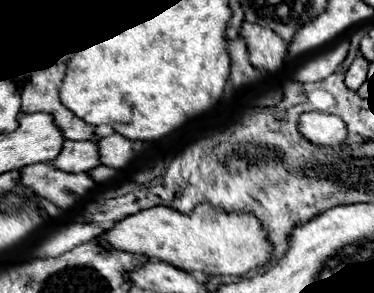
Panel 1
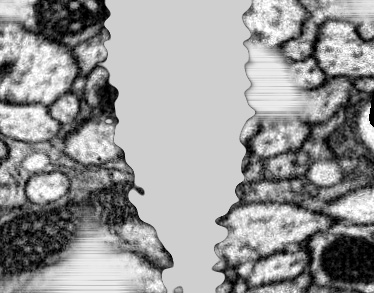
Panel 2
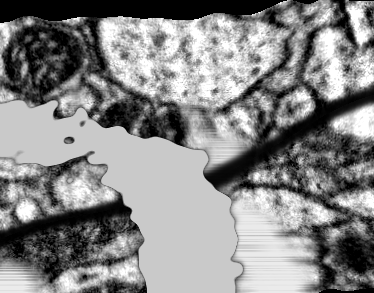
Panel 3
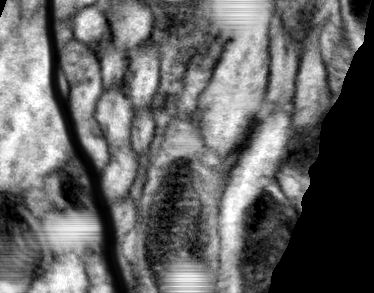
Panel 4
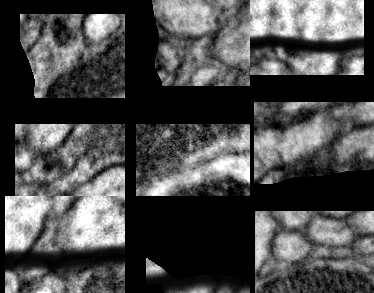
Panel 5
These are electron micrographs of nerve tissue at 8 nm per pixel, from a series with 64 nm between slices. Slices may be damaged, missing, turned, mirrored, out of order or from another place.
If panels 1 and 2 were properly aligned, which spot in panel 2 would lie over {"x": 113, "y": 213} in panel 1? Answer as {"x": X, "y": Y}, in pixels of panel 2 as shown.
{"x": 285, "y": 197}

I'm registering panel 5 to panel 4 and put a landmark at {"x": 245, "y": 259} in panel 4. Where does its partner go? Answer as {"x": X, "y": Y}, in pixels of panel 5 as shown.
{"x": 186, "y": 190}

